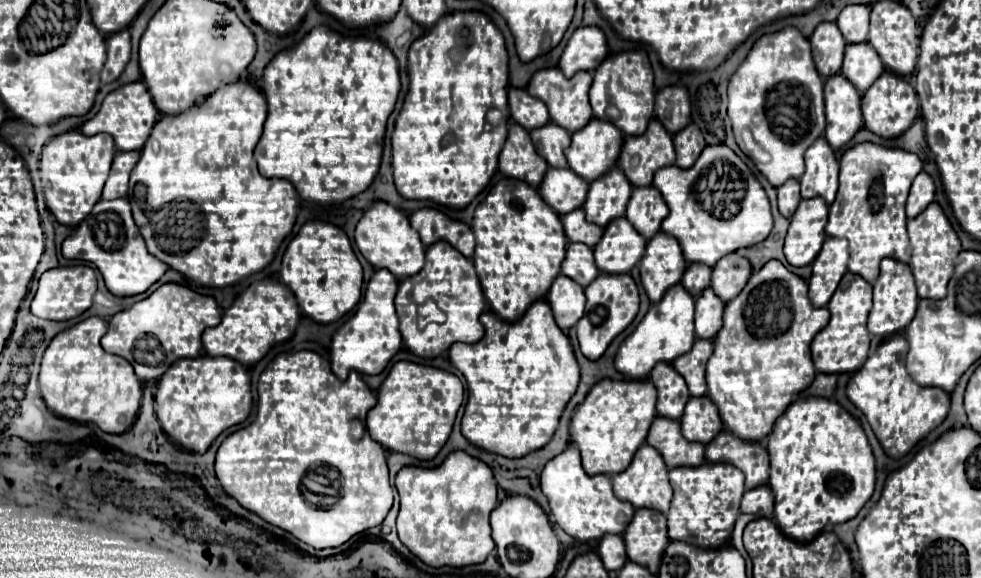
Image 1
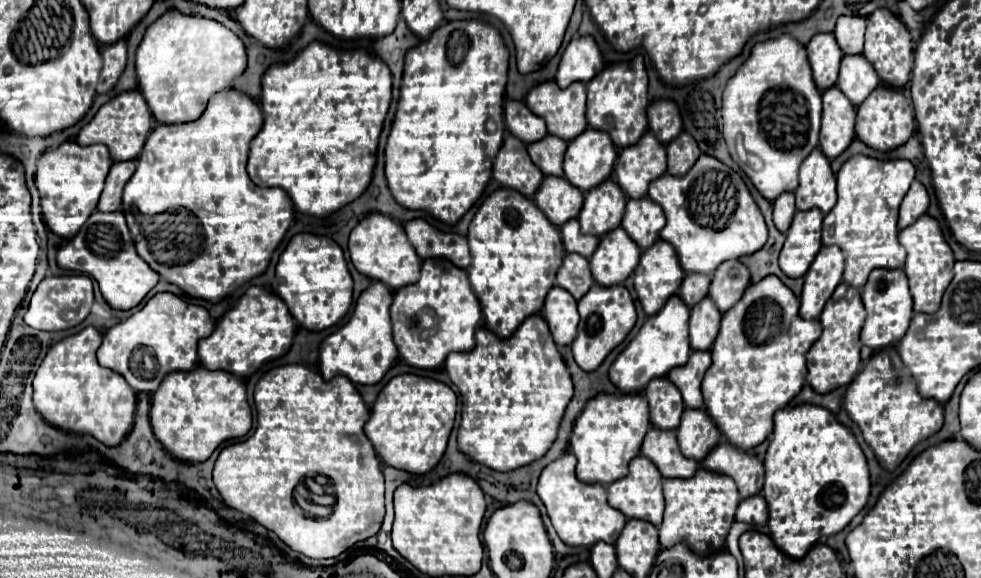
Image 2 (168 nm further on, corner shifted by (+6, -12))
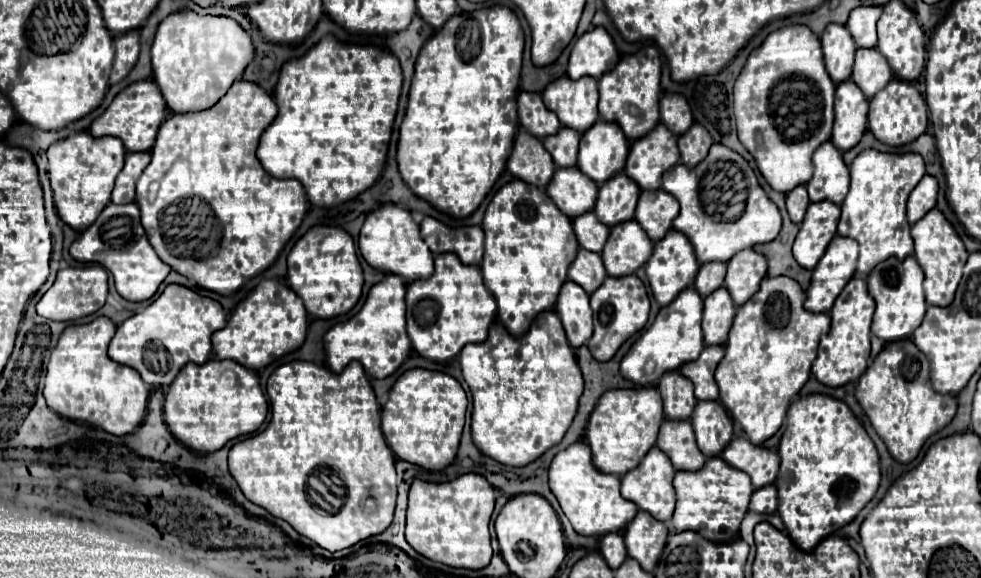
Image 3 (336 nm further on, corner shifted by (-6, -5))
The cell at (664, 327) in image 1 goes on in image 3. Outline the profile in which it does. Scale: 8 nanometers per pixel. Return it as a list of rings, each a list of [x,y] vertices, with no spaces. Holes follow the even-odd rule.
[[[688,287],[682,291],[674,303],[660,309],[650,329],[646,329],[640,339],[630,347],[626,357],[620,363],[620,371],[628,381],[634,381],[636,385],[654,385],[662,373],[676,371],[682,363],[698,359],[698,355],[704,349],[702,329],[702,297],[694,291],[694,287]]]

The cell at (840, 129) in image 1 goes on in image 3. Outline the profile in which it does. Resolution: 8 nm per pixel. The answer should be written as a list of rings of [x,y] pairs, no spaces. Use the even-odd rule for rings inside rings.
[[[848,79],[836,87],[834,113],[836,119],[832,129],[832,143],[840,151],[848,151],[864,135],[868,115],[868,99],[862,95],[860,87],[854,81]]]

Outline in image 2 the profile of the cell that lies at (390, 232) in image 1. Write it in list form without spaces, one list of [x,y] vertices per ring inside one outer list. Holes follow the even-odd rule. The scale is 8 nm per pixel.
[[[372,212],[356,224],[356,228],[350,232],[348,252],[350,252],[350,260],[352,260],[354,268],[360,274],[374,278],[374,280],[380,280],[394,290],[408,286],[408,284],[414,284],[420,278],[422,260],[418,258],[416,250],[410,246],[402,224],[392,220],[390,216],[380,214],[380,212]]]

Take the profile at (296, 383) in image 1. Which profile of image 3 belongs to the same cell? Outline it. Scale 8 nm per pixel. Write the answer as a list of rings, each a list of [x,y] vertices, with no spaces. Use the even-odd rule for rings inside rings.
[[[290,361],[278,367],[267,381],[266,393],[272,418],[260,435],[252,435],[238,441],[228,455],[230,475],[238,487],[254,505],[264,507],[278,519],[288,521],[300,535],[308,537],[316,545],[328,551],[340,551],[356,545],[362,539],[382,533],[394,517],[397,495],[396,457],[384,441],[380,429],[380,405],[374,397],[370,381],[360,363],[350,363],[342,373],[334,373],[326,367],[310,361]],[[317,468],[331,468],[344,479],[348,489],[345,503],[337,515],[328,515],[312,504],[306,494],[308,476]]]

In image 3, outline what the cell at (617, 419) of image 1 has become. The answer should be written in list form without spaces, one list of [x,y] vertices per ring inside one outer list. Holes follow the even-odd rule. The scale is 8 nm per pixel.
[[[654,387],[606,391],[594,407],[586,427],[586,439],[592,449],[592,463],[602,473],[624,475],[632,471],[656,443],[662,421],[662,399]]]

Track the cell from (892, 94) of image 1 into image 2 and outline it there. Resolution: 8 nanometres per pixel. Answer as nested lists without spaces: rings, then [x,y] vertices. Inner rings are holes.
[[[880,84],[860,106],[856,116],[856,136],[870,148],[888,152],[908,142],[914,134],[914,106],[912,102],[898,90]]]

